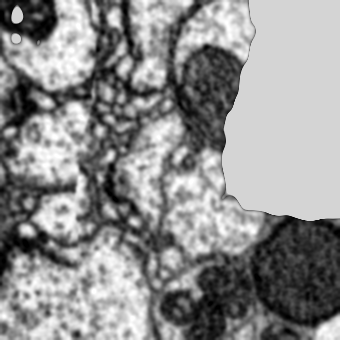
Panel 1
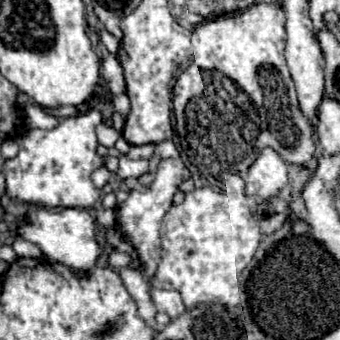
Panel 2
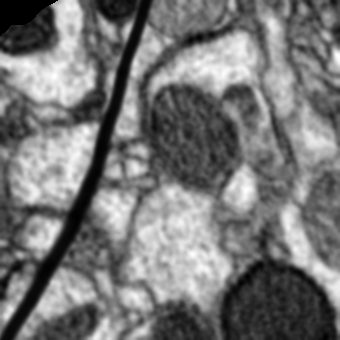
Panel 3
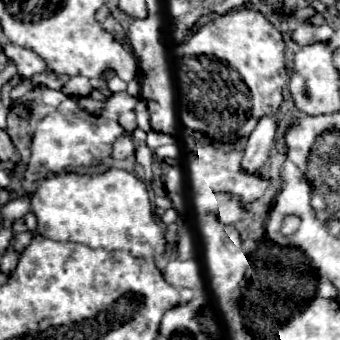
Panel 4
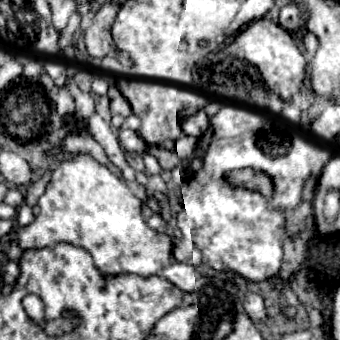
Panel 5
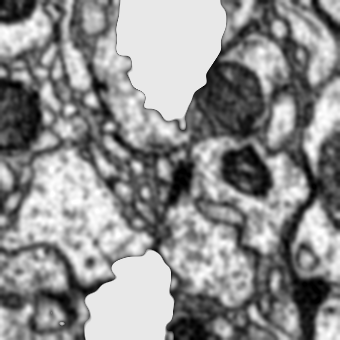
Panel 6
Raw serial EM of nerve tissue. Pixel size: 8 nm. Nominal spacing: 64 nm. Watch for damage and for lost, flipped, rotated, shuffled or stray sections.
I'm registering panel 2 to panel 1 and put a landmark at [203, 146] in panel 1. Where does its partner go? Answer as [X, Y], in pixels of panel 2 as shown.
[202, 193]

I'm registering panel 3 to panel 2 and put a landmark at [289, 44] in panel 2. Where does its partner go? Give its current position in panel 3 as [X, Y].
[265, 69]

